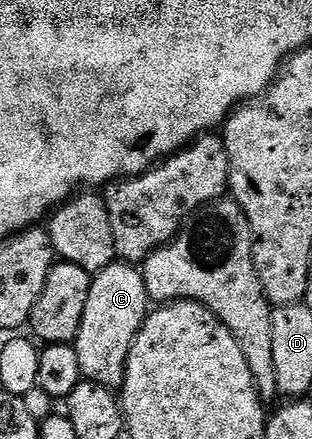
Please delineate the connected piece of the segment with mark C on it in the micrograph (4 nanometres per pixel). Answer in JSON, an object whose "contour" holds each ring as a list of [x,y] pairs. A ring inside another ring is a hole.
{"contour":[[[115,262],[93,273],[88,290],[88,306],[84,306],[84,318],[73,342],[85,379],[105,388],[121,389],[132,342],[151,308],[152,301],[144,286],[144,278],[135,265]]]}

